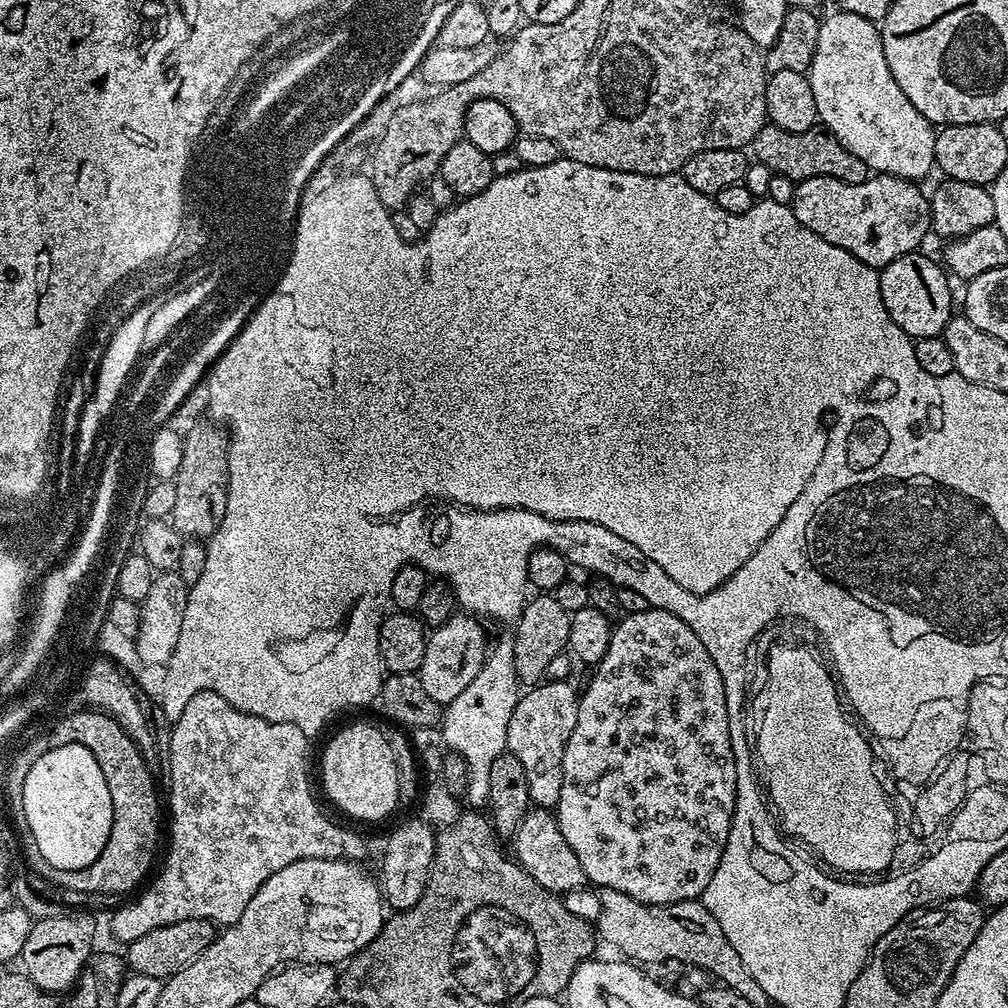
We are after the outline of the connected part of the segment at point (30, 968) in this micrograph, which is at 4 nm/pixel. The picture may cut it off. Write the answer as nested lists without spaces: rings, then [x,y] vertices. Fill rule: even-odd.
[[[65,914],[35,921],[18,957],[19,971],[27,975],[42,993],[67,993],[79,980],[84,964],[94,953],[92,939],[95,936],[96,924],[88,916]]]

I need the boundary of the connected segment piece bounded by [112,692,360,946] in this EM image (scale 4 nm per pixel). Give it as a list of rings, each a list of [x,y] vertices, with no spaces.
[[[202,692],[194,694],[186,704],[181,717],[171,725],[172,733],[168,736],[168,780],[172,783],[172,793],[166,796],[166,804],[172,807],[172,837],[167,837],[169,844],[168,857],[164,860],[164,869],[156,876],[156,881],[141,894],[137,900],[124,904],[112,916],[112,936],[121,940],[124,946],[133,944],[142,934],[150,934],[150,930],[158,930],[158,926],[170,926],[174,922],[182,922],[186,918],[202,918],[211,920],[217,926],[227,926],[235,922],[246,910],[246,902],[258,894],[262,882],[270,878],[270,874],[278,874],[282,866],[290,866],[290,862],[299,860],[350,860],[357,859],[356,851],[360,848],[360,840],[352,832],[332,824],[332,820],[316,805],[316,796],[312,793],[312,784],[308,781],[308,744],[310,737],[298,730],[296,726],[283,725],[282,722],[268,722],[252,713],[244,713],[235,709],[230,702],[218,694]]]

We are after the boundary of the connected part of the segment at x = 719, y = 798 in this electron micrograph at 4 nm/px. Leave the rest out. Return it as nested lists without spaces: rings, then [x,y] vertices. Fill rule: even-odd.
[[[647,608],[641,612],[629,612],[619,617],[612,629],[610,646],[606,654],[595,665],[592,681],[588,689],[579,693],[578,722],[574,722],[574,734],[566,742],[566,754],[562,758],[562,794],[558,798],[554,815],[560,823],[562,838],[570,842],[570,850],[578,854],[578,862],[584,871],[584,879],[597,889],[622,890],[643,904],[673,904],[683,900],[699,900],[718,870],[718,862],[724,853],[728,835],[732,829],[732,819],[736,809],[736,772],[734,734],[728,725],[726,690],[718,666],[706,654],[706,646],[698,639],[698,634],[674,614],[657,608]]]

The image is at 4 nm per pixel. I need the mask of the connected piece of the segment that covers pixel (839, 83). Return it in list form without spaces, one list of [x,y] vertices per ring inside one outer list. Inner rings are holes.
[[[836,10],[833,16],[827,17],[825,15],[820,25],[818,46],[814,50],[812,66],[808,69],[806,75],[810,82],[810,90],[814,90],[814,106],[818,106],[819,123],[827,131],[831,132],[834,138],[838,138],[838,142],[842,142],[842,146],[846,146],[846,150],[850,150],[850,154],[854,154],[857,158],[862,158],[862,162],[866,162],[866,166],[873,173],[883,174],[885,176],[897,176],[903,180],[920,182],[923,181],[922,178],[928,171],[933,171],[936,168],[934,144],[936,142],[937,129],[916,109],[914,102],[910,102],[910,98],[906,98],[906,94],[902,94],[902,86],[898,86],[898,82],[894,82],[894,74],[890,74],[890,66],[886,62],[886,54],[882,50],[879,27],[873,21],[866,18],[858,18],[858,14],[850,14],[843,10]]]

